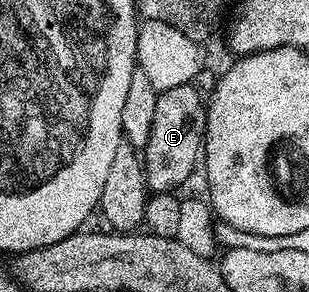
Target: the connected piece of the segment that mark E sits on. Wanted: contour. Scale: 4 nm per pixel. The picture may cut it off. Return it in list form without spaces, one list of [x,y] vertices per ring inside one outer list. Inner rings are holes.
[[[188,84],[170,90],[163,91],[157,95],[155,104],[155,120],[151,120],[151,136],[149,142],[143,148],[143,165],[145,167],[145,184],[153,192],[173,192],[181,186],[193,174],[193,169],[198,169],[199,159],[203,154],[203,143],[205,141],[205,111],[207,109],[206,99],[202,91],[196,85]]]

